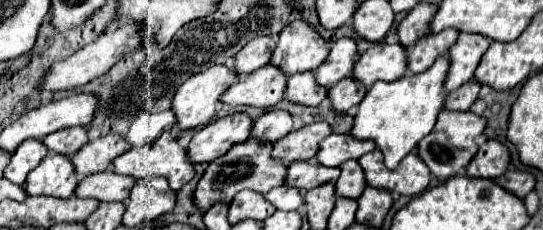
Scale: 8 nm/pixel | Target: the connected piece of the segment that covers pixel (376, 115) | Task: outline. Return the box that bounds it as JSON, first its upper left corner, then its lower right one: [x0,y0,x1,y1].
[350,57,446,169]

